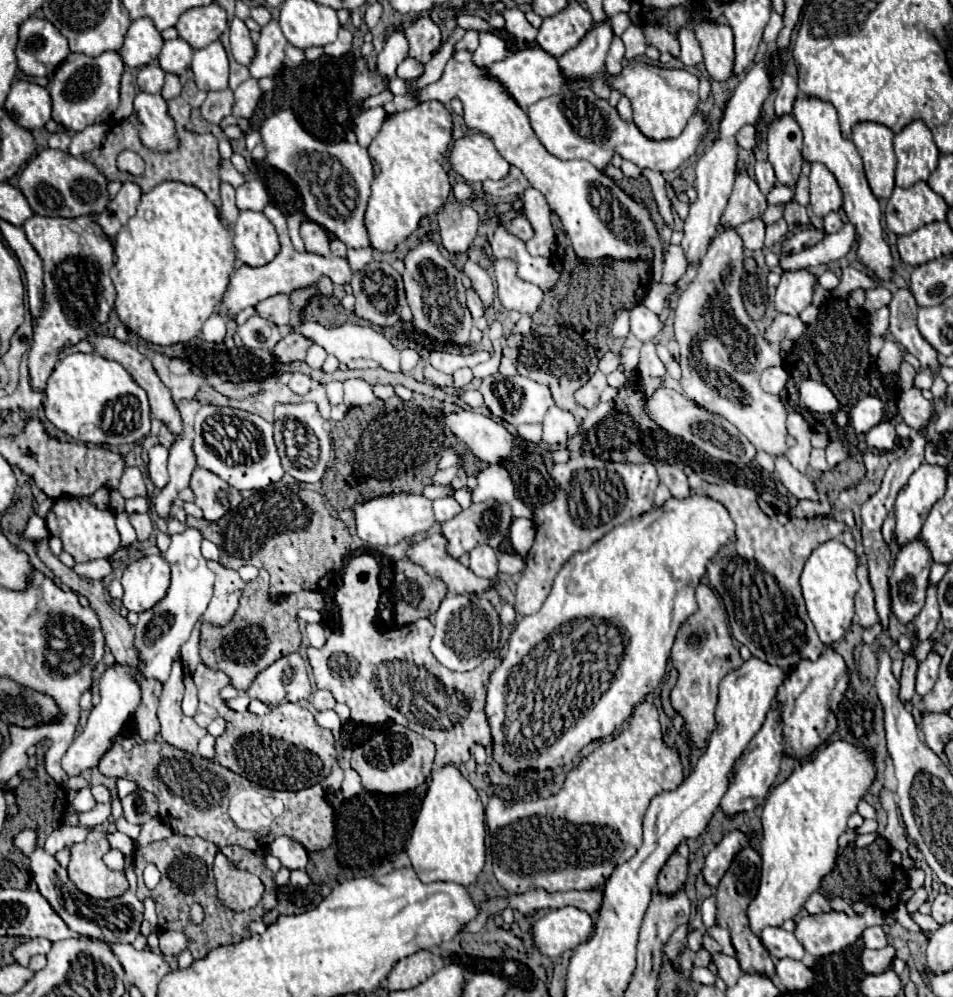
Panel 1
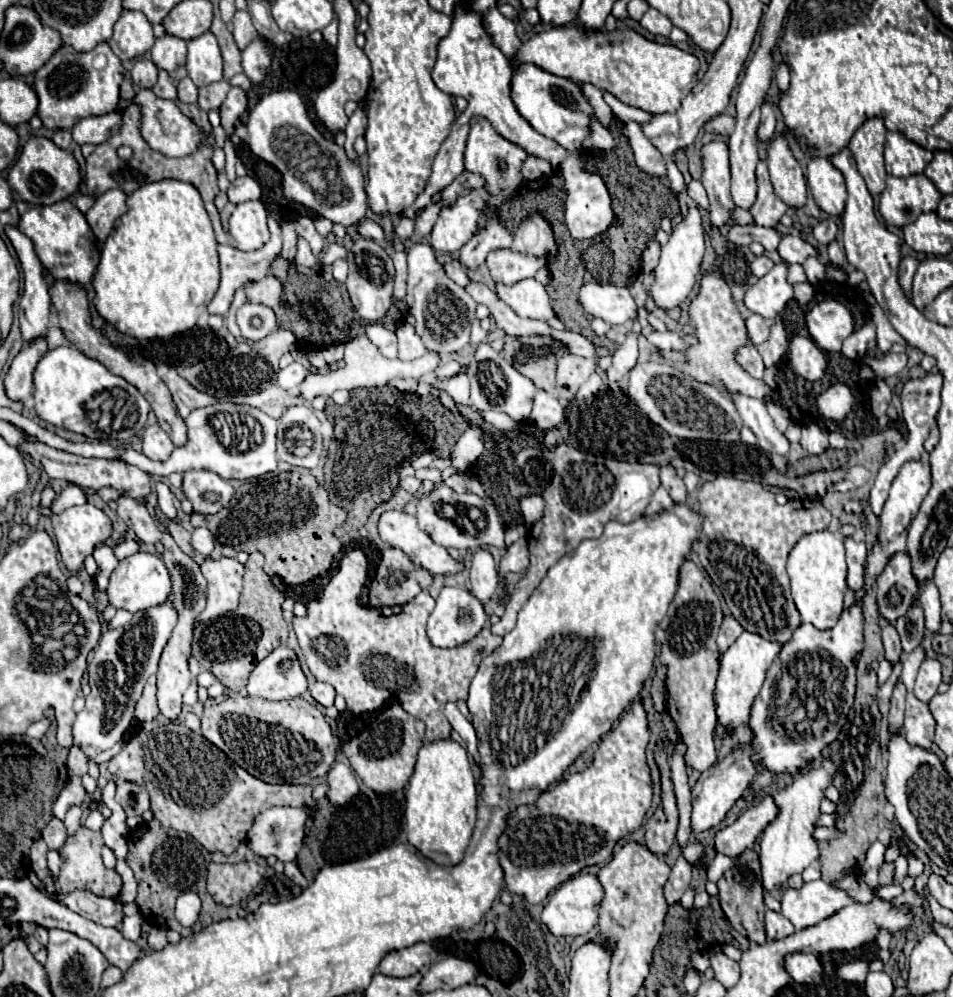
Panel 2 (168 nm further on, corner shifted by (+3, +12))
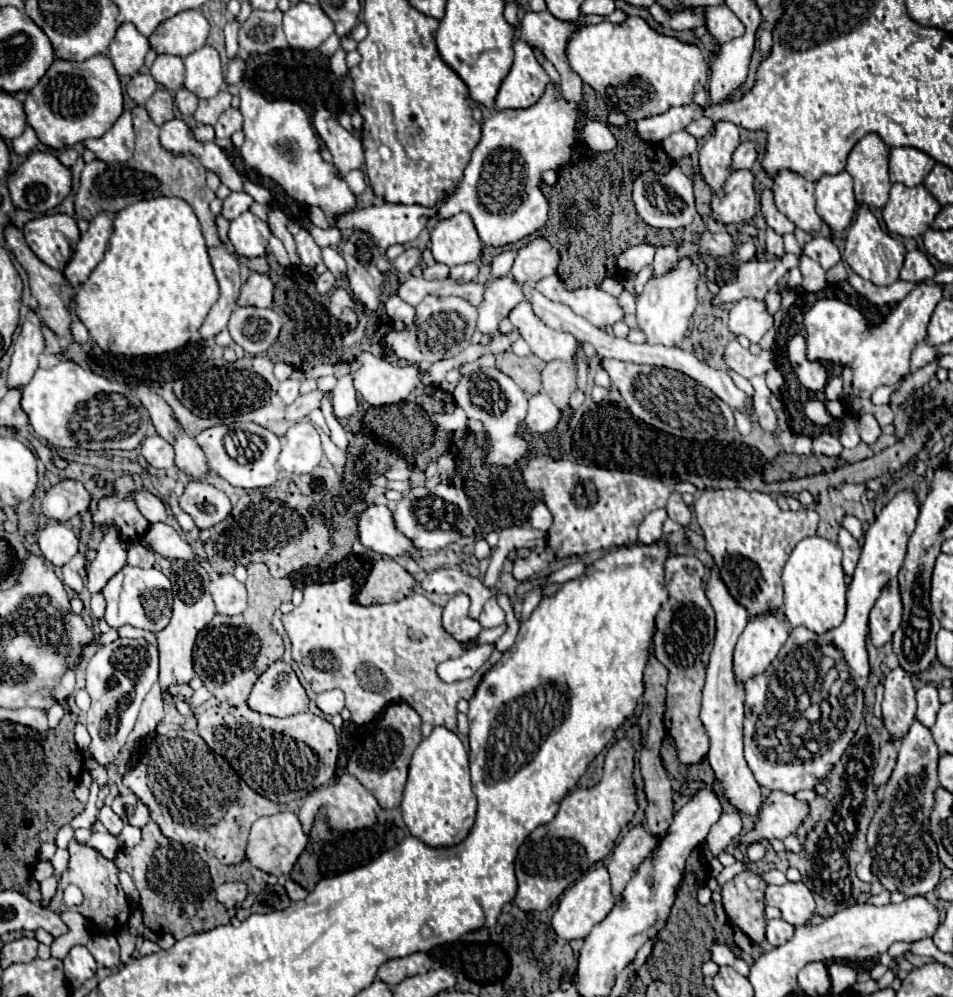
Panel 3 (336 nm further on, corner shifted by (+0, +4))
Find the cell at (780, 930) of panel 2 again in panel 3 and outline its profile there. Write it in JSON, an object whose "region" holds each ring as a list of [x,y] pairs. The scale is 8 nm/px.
{"region":[[[767,920],[767,942],[771,946],[779,946],[779,944],[785,944],[787,940],[791,940],[793,936],[793,926],[787,924],[785,920]]]}

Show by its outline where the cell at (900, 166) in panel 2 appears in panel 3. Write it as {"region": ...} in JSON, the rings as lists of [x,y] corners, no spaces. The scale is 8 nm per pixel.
{"region":[[[891,148],[891,158],[889,158],[889,174],[891,182],[901,182],[905,186],[919,186],[923,184],[925,176],[931,172],[935,166],[935,160],[917,150],[917,148]]]}

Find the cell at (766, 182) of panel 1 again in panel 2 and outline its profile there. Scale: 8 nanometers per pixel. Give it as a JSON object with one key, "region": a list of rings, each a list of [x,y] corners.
{"region":[[[760,160],[756,166],[756,178],[758,178],[758,198],[754,206],[750,208],[750,214],[754,218],[756,226],[778,226],[780,218],[788,210],[788,206],[776,196],[770,174],[766,168],[766,160]]]}

